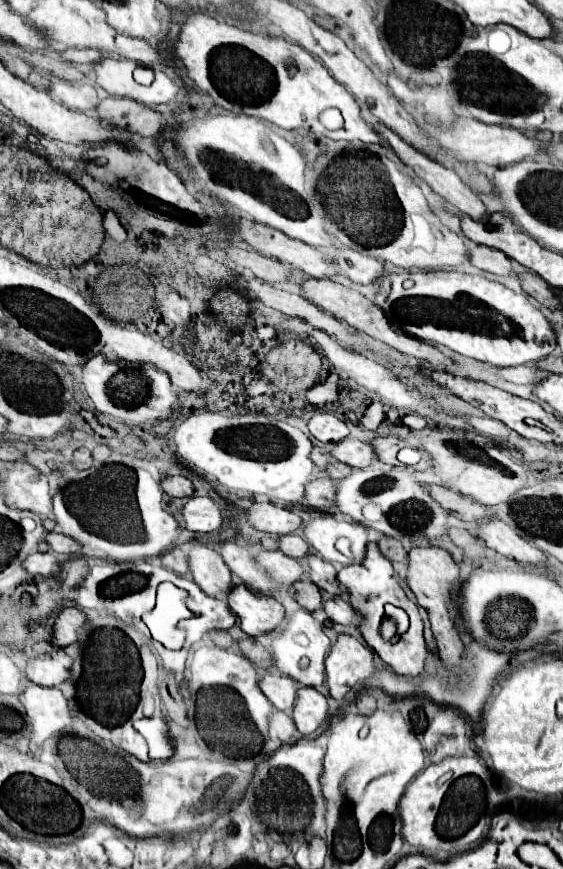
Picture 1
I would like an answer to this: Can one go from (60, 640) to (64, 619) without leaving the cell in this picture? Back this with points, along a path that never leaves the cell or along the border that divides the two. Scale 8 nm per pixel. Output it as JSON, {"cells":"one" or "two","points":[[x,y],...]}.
{"cells":"one","points":[[64,630]]}

